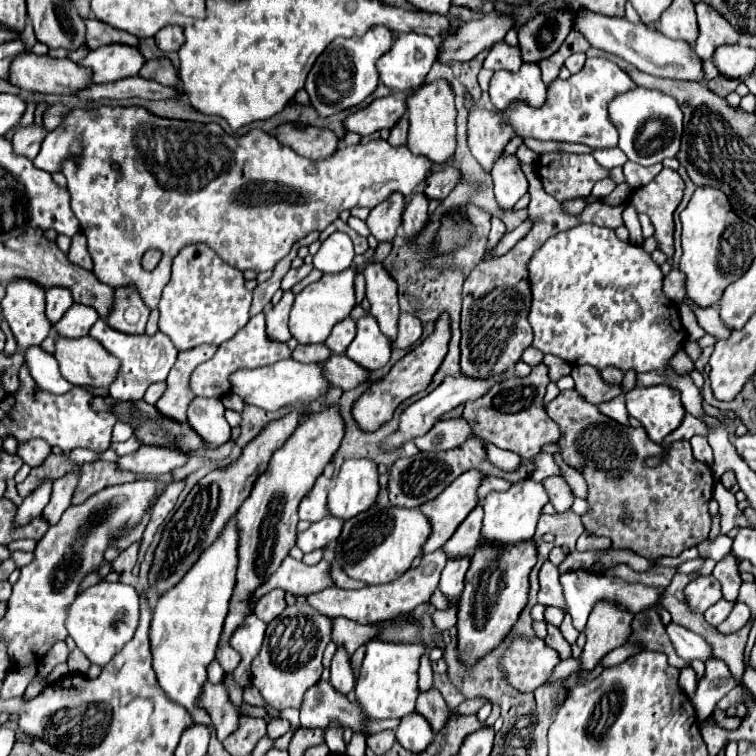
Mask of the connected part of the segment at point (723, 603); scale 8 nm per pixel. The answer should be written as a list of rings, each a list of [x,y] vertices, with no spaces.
[[[720,599],[716,605],[712,605],[712,607],[704,613],[704,619],[706,619],[712,627],[716,627],[716,625],[720,625],[720,623],[730,615],[732,609],[734,609],[734,601]]]

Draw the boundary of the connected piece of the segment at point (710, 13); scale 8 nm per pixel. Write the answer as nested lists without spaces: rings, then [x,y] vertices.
[[[698,3],[696,15],[698,15],[700,35],[694,47],[700,59],[708,61],[718,45],[732,45],[738,41],[736,29],[732,29],[732,25],[728,25],[728,21],[724,21],[724,17],[720,17],[710,5]]]

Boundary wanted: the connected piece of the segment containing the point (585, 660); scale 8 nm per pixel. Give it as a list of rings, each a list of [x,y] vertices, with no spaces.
[[[598,601],[588,617],[584,635],[586,635],[586,645],[584,653],[580,657],[582,669],[594,669],[596,663],[612,649],[624,645],[628,639],[628,629],[634,613],[628,609],[622,609],[620,605],[612,601]]]

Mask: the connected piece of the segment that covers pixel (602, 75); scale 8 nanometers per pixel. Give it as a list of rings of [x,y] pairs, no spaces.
[[[604,57],[586,59],[580,73],[566,81],[558,77],[548,85],[548,97],[542,107],[526,105],[526,101],[512,101],[504,111],[500,111],[500,115],[522,139],[532,137],[538,141],[568,141],[584,143],[588,147],[614,147],[618,143],[618,131],[610,121],[608,103],[636,87],[638,85],[630,79],[630,75],[616,63]]]

